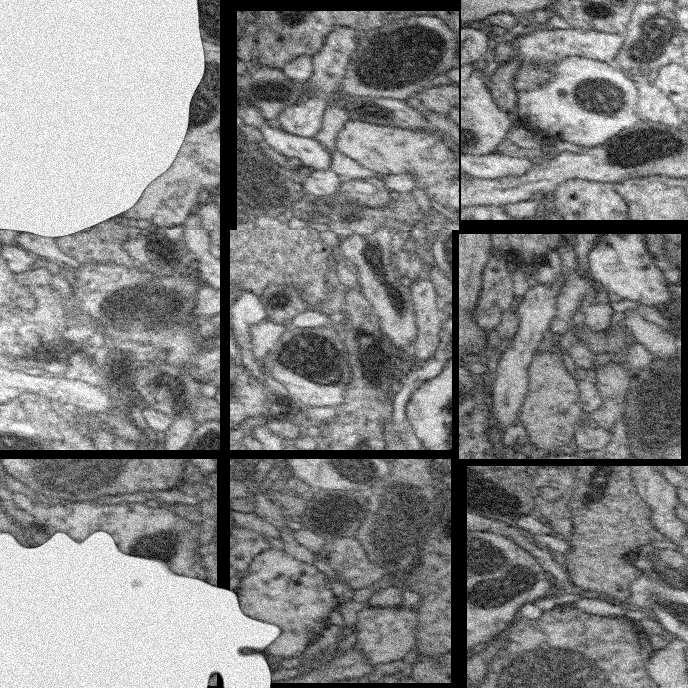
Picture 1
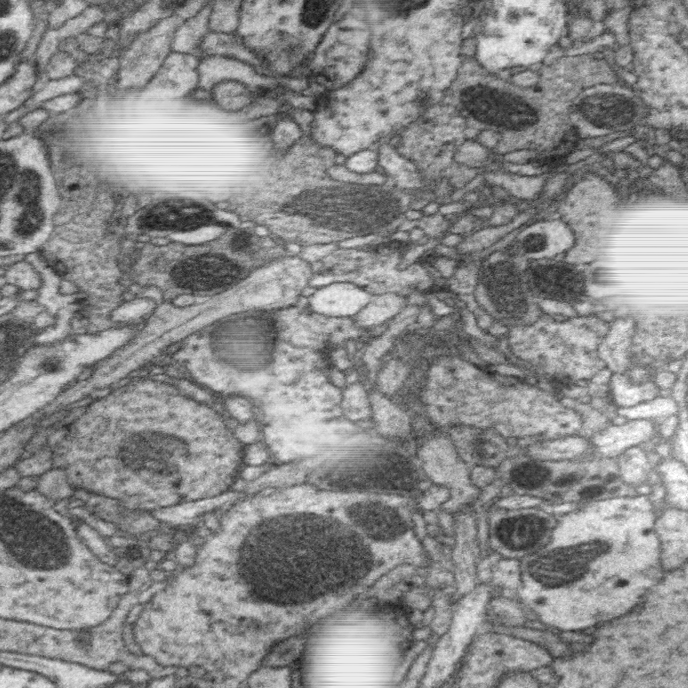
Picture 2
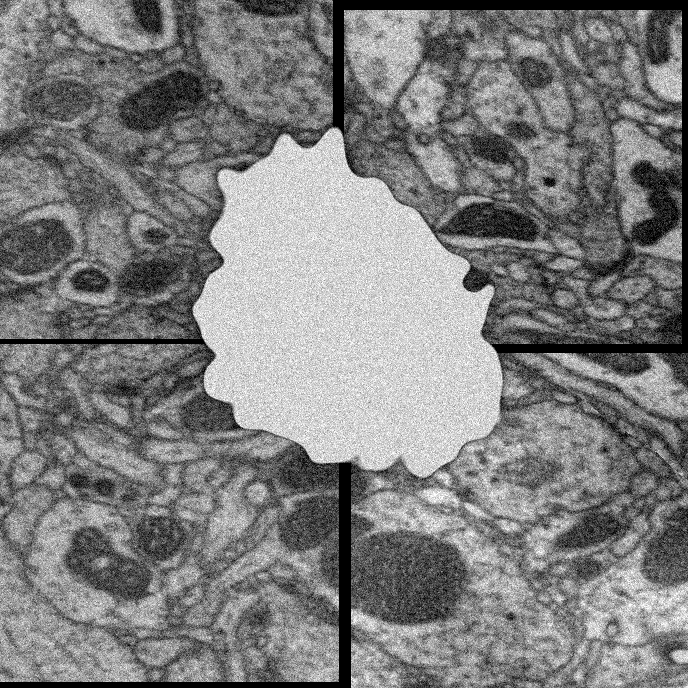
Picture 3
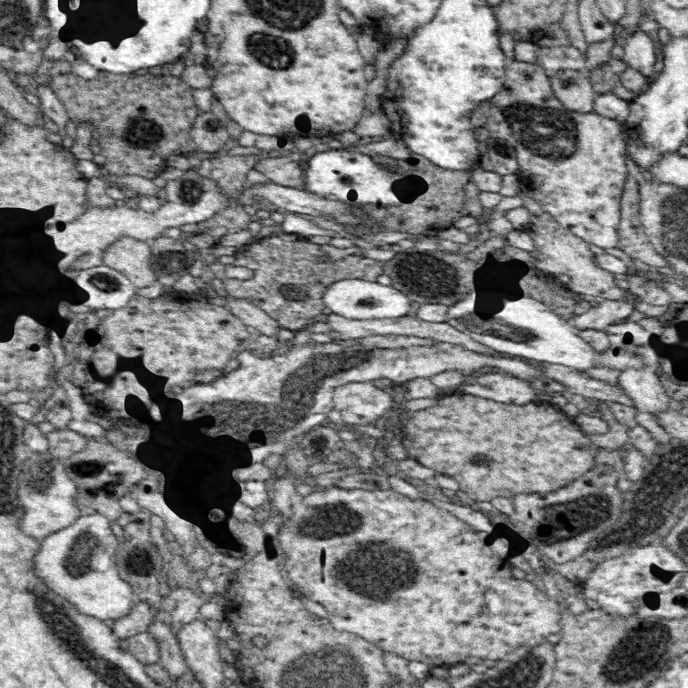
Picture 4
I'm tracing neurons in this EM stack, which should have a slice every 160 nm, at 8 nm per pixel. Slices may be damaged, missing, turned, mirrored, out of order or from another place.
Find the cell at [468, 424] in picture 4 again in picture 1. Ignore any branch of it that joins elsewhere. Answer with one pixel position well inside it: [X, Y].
[571, 675]

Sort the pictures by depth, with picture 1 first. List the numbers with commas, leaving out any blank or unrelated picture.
1, 2, 3, 4

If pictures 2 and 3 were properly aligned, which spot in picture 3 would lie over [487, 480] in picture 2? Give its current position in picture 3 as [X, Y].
[205, 480]

